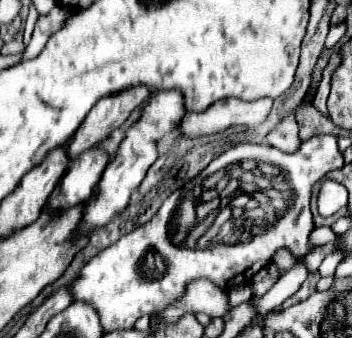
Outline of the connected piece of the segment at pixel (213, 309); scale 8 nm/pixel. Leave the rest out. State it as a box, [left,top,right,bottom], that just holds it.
[163,278,229,322]

